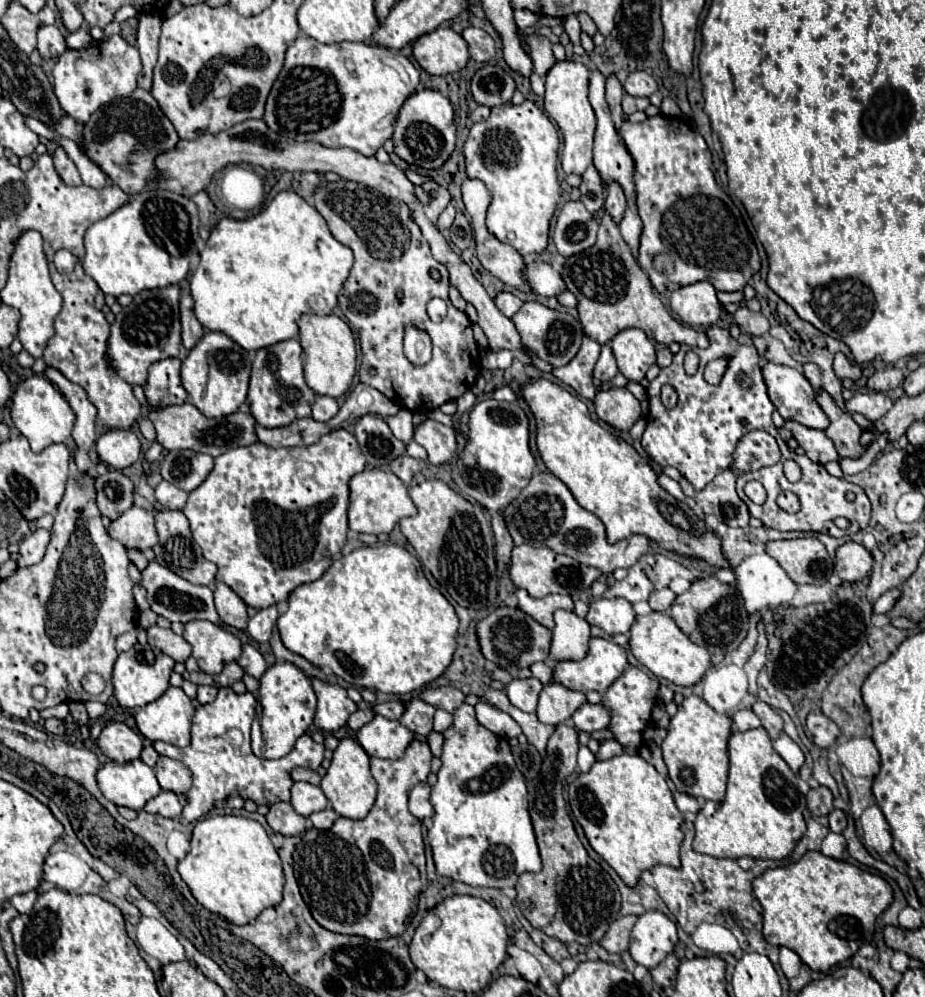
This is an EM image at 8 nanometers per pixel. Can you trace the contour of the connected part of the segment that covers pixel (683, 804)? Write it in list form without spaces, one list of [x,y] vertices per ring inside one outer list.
[[[675,792],[673,796],[675,796],[675,804],[677,804],[677,808],[679,808],[683,814],[685,814],[685,812],[697,814],[699,804],[697,804],[695,798],[691,798],[691,796],[683,796],[683,794],[679,794],[679,792]]]

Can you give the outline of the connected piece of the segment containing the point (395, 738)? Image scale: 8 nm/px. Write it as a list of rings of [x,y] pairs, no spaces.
[[[375,716],[371,722],[357,730],[357,742],[369,756],[377,758],[401,758],[411,740],[415,740],[415,732],[385,716]]]

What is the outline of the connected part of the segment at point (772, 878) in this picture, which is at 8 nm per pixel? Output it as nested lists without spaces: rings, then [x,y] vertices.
[[[805,852],[789,866],[769,868],[753,880],[753,892],[763,906],[763,936],[769,944],[791,948],[815,972],[827,972],[839,962],[851,958],[859,946],[869,944],[877,916],[893,902],[893,890],[885,878],[865,872],[849,862],[823,856],[821,852]]]

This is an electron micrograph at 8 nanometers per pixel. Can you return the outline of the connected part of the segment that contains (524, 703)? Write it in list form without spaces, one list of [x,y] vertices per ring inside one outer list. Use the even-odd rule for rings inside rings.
[[[527,678],[527,680],[513,680],[507,686],[507,696],[513,706],[517,706],[523,712],[535,712],[537,700],[541,694],[543,684],[537,678]]]

